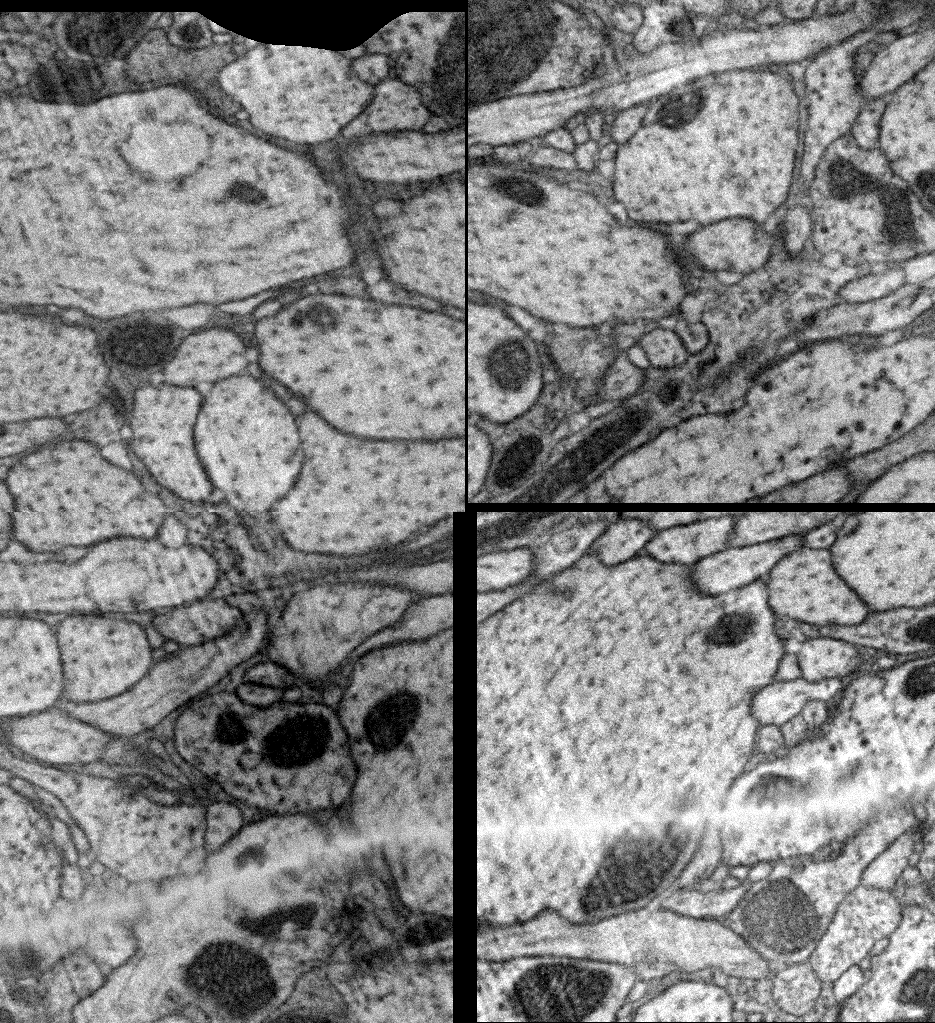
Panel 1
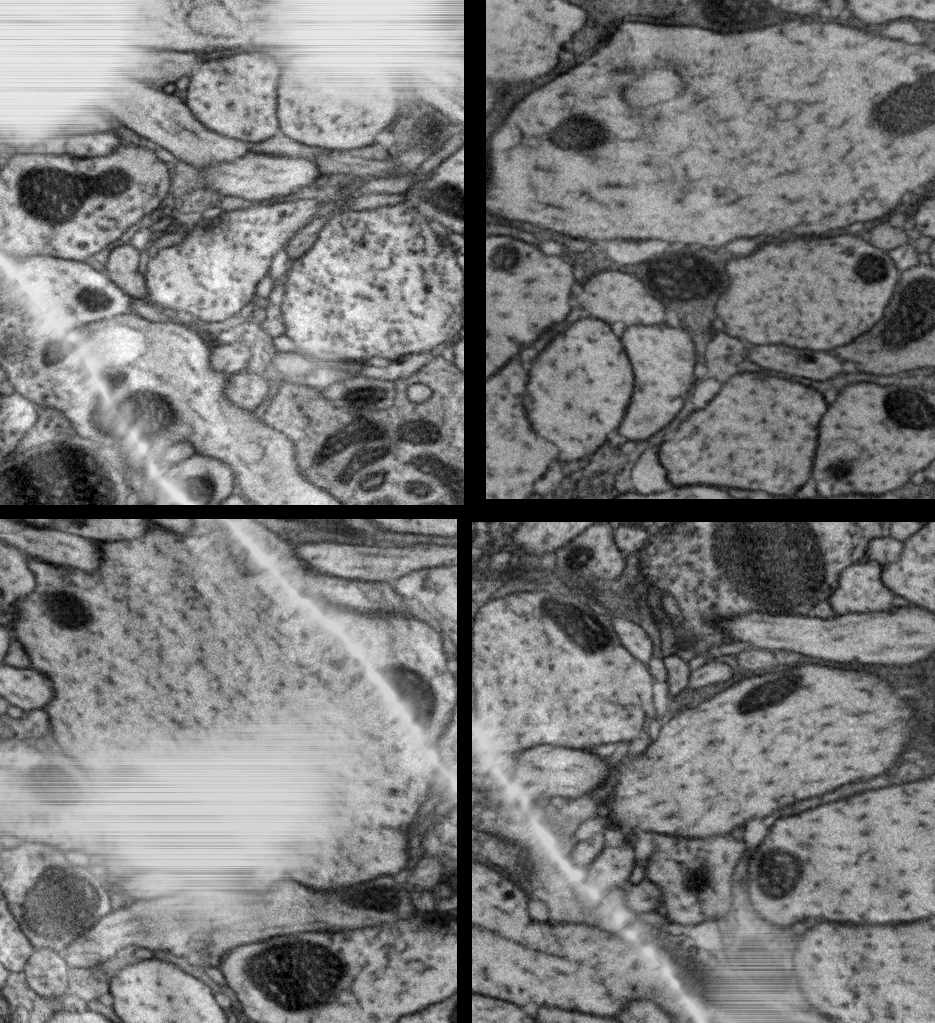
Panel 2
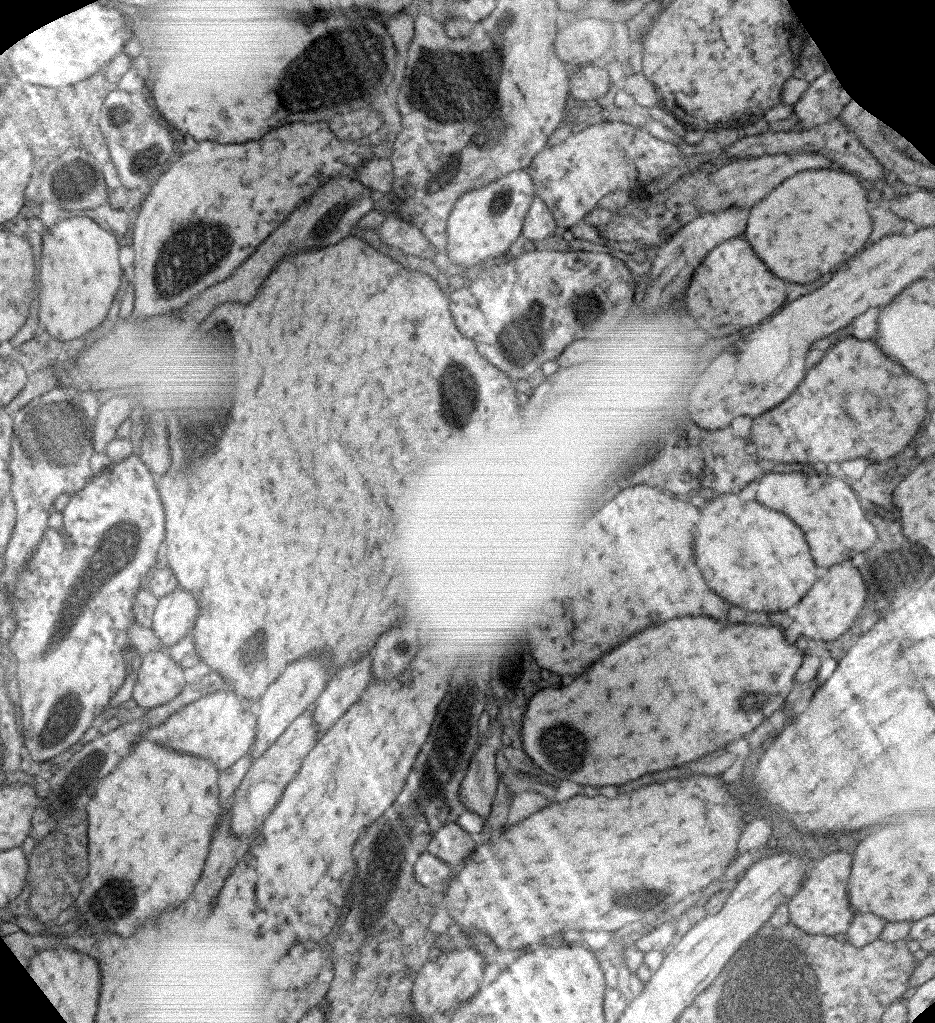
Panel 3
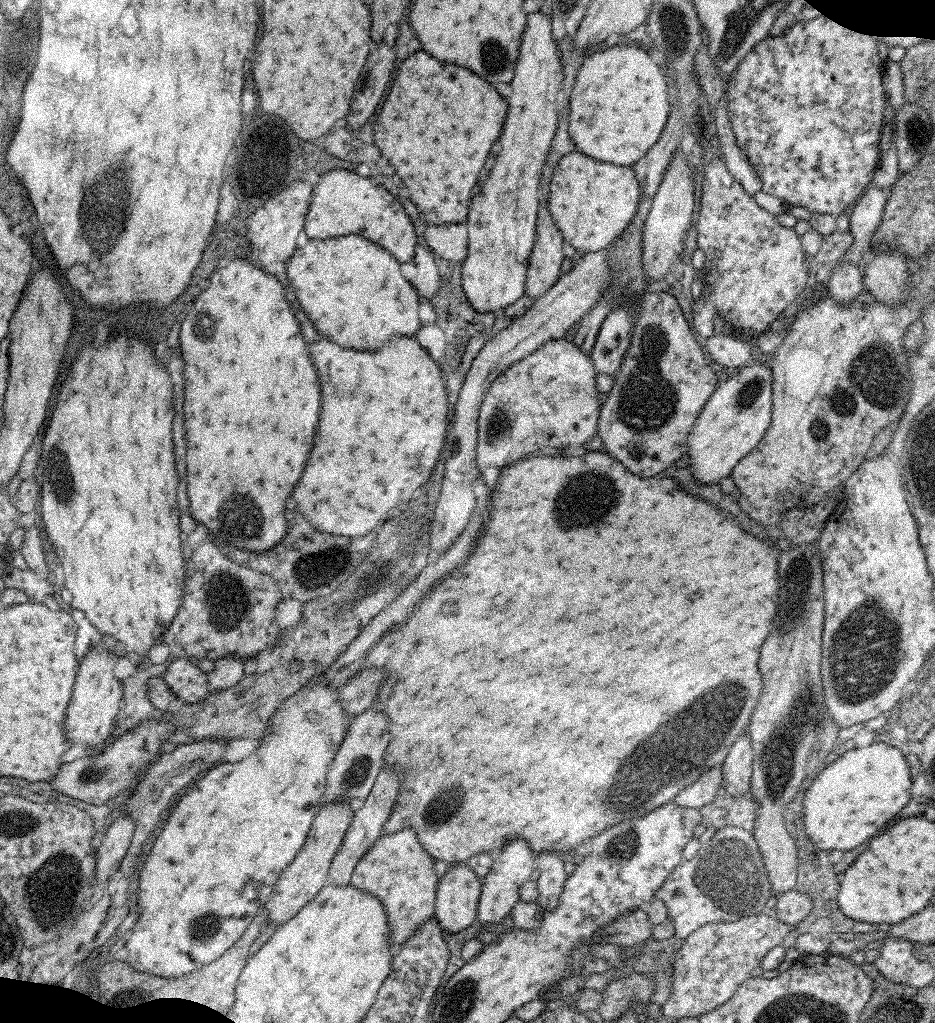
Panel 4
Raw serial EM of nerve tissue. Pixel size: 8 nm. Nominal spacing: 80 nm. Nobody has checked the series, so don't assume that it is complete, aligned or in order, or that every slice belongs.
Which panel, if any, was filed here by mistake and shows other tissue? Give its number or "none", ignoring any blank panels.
none

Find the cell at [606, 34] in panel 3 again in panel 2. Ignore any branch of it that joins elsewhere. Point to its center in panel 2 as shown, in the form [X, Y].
[246, 392]

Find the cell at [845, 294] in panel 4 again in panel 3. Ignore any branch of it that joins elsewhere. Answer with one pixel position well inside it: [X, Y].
[590, 82]

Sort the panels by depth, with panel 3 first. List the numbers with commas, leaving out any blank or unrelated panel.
3, 1, 2, 4

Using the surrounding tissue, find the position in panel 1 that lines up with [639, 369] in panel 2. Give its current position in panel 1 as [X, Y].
[189, 433]

